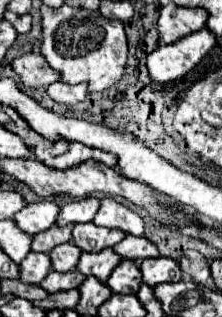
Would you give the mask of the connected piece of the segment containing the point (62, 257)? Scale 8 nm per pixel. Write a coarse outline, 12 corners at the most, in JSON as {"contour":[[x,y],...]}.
{"contour":[[74,243],[50,251],[52,269],[74,271],[82,251]]}

